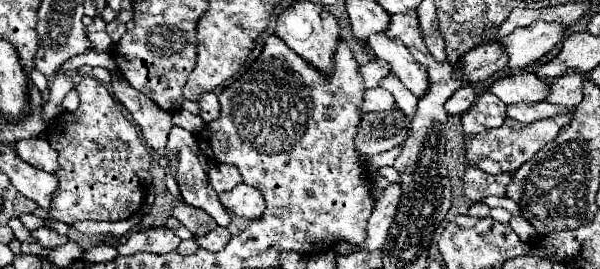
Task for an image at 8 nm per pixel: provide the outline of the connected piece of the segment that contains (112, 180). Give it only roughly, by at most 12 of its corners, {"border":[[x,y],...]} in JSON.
{"border":[[94,77],[46,125],[58,191],[46,219],[142,211],[150,149]]}

